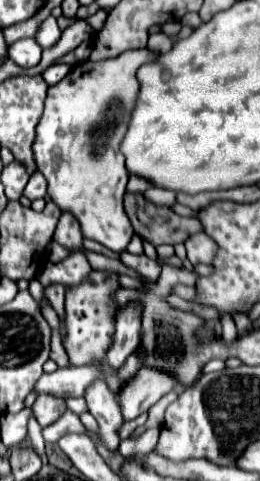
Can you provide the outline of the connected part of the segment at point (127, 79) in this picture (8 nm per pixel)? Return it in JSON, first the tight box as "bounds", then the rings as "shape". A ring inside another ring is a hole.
{"bounds":[32,48,156,252],"shape":[[[141,48],[126,50],[120,56],[102,62],[86,60],[72,66],[72,70],[66,74],[64,80],[48,88],[46,108],[38,122],[36,142],[32,146],[36,168],[46,176],[48,194],[52,196],[52,200],[60,206],[60,210],[72,210],[72,214],[80,218],[82,234],[86,238],[92,238],[114,252],[124,252],[134,236],[132,224],[128,222],[128,216],[124,214],[122,208],[128,172],[124,170],[124,158],[116,154],[116,150],[128,126],[128,114],[132,112],[132,102],[136,100],[136,90],[138,90],[136,70],[144,62],[150,62],[152,58],[156,56],[146,48]]]}

